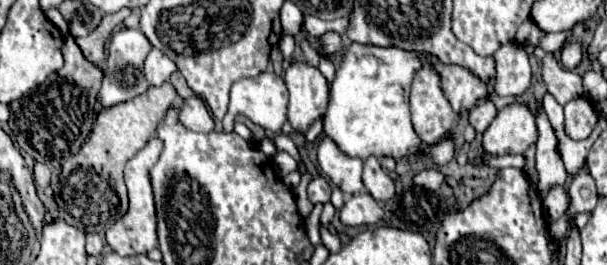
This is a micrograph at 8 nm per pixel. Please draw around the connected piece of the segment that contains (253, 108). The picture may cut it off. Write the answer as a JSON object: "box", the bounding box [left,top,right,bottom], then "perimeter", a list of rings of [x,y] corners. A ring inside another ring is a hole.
{"box":[228,72,288,132],"perimeter":[[[262,72],[254,78],[238,80],[230,90],[228,114],[248,116],[268,132],[280,132],[286,122],[288,90],[284,80],[274,72]]]}

